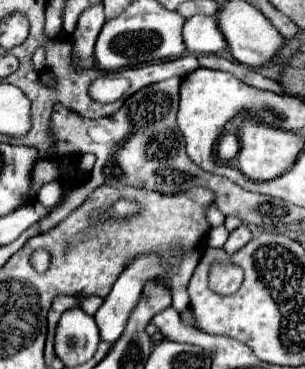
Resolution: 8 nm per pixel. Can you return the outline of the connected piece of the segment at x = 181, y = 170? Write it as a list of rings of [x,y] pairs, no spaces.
[[[168,78],[158,84],[144,86],[136,94],[132,94],[116,114],[100,120],[88,120],[78,116],[76,112],[70,112],[62,104],[54,104],[52,110],[52,138],[56,138],[56,146],[48,150],[52,158],[66,156],[66,154],[84,154],[92,152],[96,154],[94,174],[90,174],[90,180],[86,180],[78,190],[74,190],[60,208],[56,208],[52,214],[42,218],[40,222],[32,224],[20,238],[22,244],[30,240],[36,234],[44,234],[52,230],[52,226],[58,226],[64,218],[68,218],[76,208],[84,204],[88,194],[98,188],[100,184],[114,184],[114,186],[144,186],[148,190],[164,192],[164,194],[176,194],[180,190],[188,190],[192,186],[202,186],[212,190],[214,204],[224,216],[236,216],[244,218],[248,210],[256,210],[256,198],[248,198],[248,192],[234,184],[232,180],[208,174],[196,166],[186,150],[184,150],[184,138],[176,126],[176,112],[178,112],[178,86],[180,78]]]

